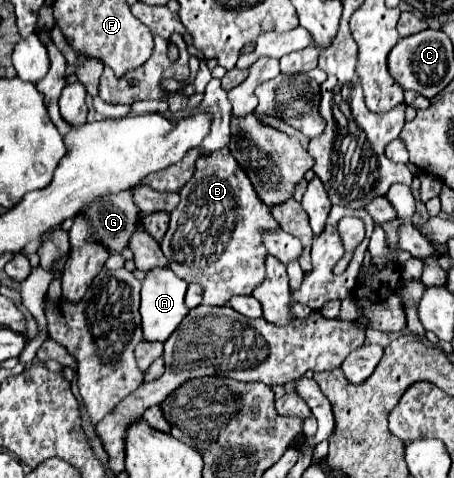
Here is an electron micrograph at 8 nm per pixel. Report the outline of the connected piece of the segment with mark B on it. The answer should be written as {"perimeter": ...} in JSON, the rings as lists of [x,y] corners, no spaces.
{"perimeter":[[[219,149],[197,161],[197,171],[181,191],[181,203],[171,213],[169,231],[161,241],[171,271],[187,283],[203,287],[205,305],[229,305],[233,295],[251,295],[265,281],[267,249],[261,231],[277,231],[277,221],[257,201],[253,185],[229,149]]]}

